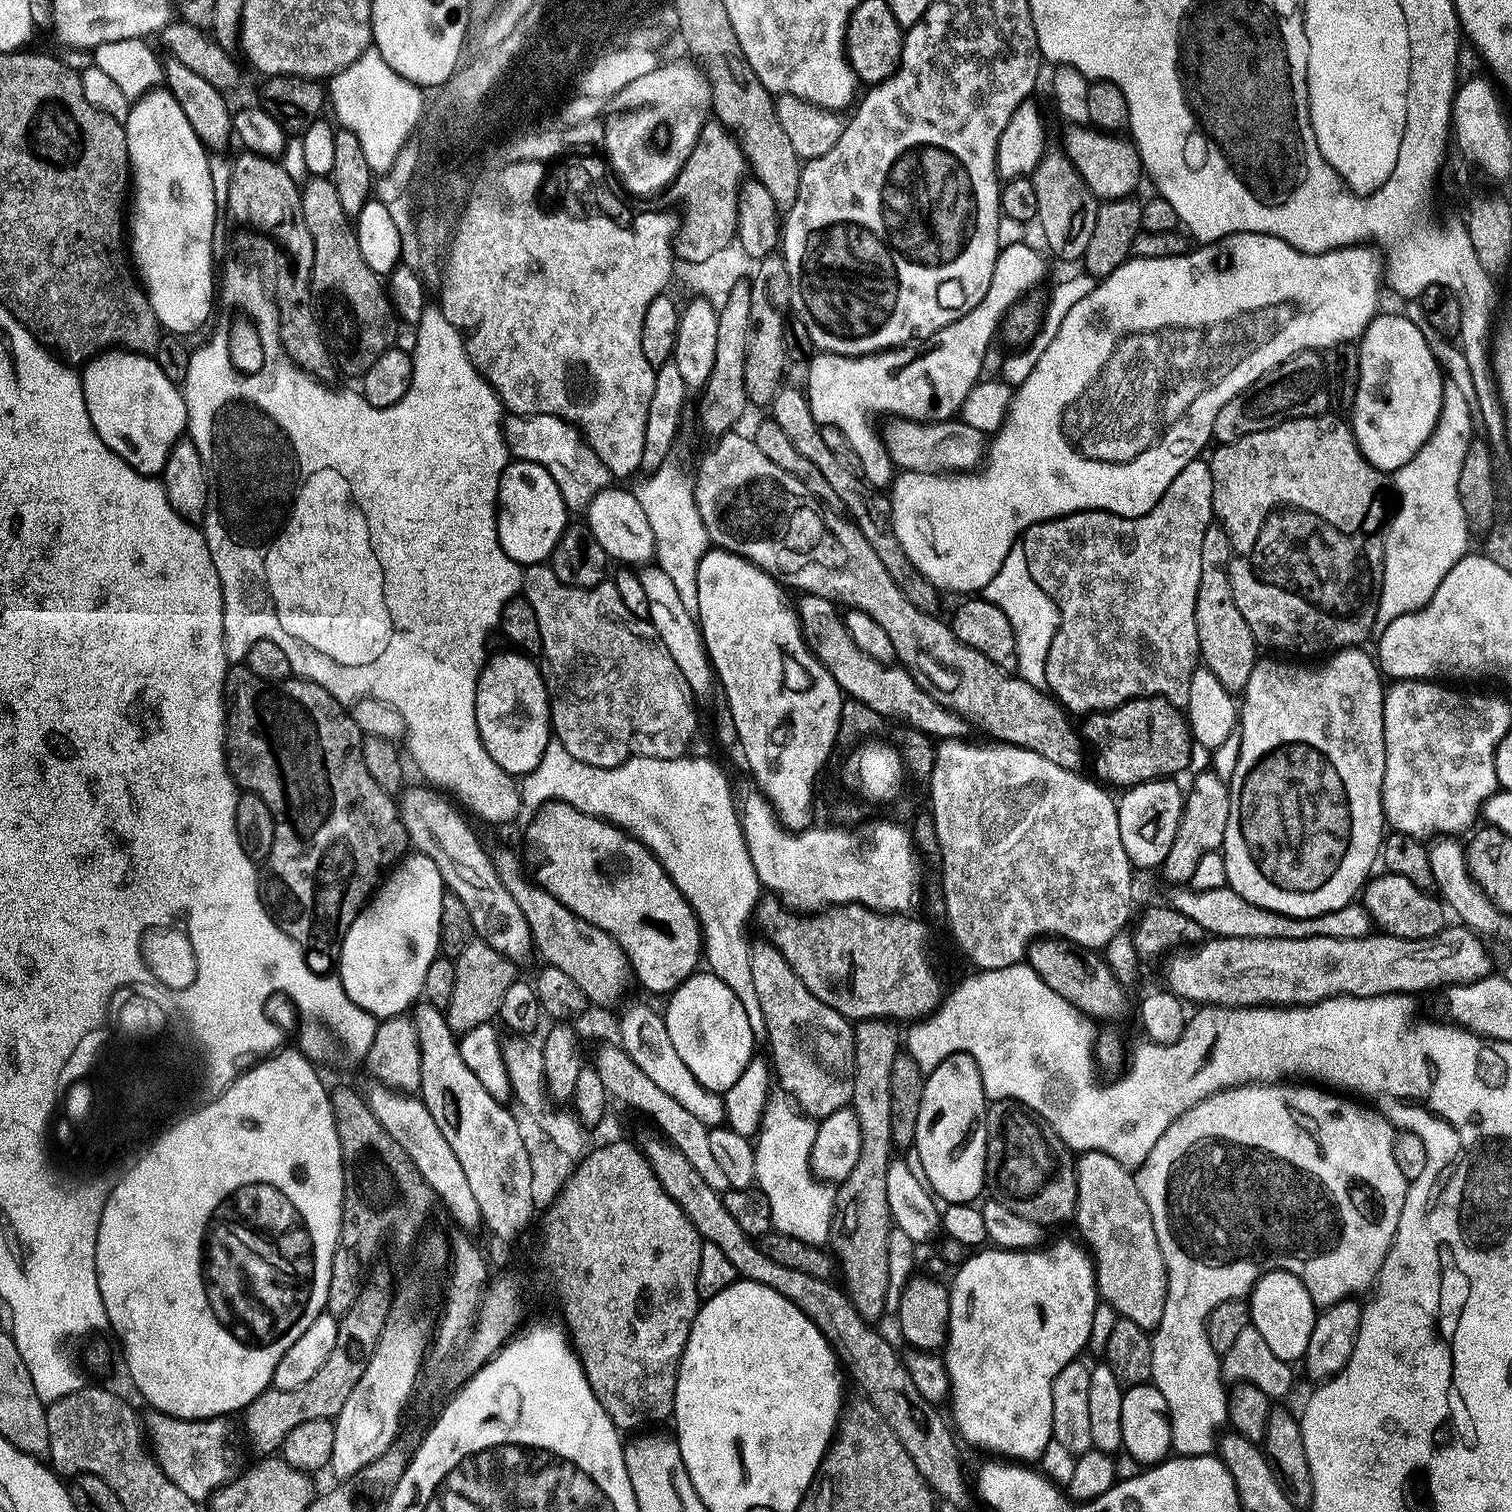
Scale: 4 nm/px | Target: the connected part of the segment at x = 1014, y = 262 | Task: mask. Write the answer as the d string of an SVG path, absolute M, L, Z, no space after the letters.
M1012 244L1001 251L994 278L990 282L990 290L986 298L966 318L946 326L938 334L921 344L903 349L892 349L888 352L878 352L874 355L850 357L817 353L809 361L808 388L806 395L814 420L821 428L829 430L834 428L844 432L848 444L852 447L854 455L860 459L859 471L863 479L867 480L873 488L881 490L891 489L894 483L894 465L884 447L881 433L871 427L871 414L890 414L899 419L912 420L916 423L940 423L955 420L961 415L966 398L970 398L970 390L974 390L981 383L984 372L984 359L988 356L988 347L992 339L997 339L1003 322L1009 312L1025 299L1044 280L1048 272L1048 264L1028 244Z

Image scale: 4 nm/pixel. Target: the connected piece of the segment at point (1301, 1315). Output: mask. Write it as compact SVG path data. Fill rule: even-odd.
M1268 1272L1252 1289L1250 1307L1252 1327L1262 1334L1262 1338L1266 1338L1266 1346L1270 1346L1270 1350L1274 1350L1274 1354L1287 1364L1303 1361L1308 1354L1310 1334L1314 1334L1318 1315L1316 1303L1310 1298L1304 1283L1289 1272Z

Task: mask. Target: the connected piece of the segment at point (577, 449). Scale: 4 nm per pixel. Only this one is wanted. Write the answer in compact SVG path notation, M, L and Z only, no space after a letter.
M512 416L504 425L504 439L508 441L508 451L516 460L525 460L545 468L558 482L558 490L562 490L562 498L568 503L569 513L587 513L592 505L592 499L598 494L608 491L614 477L606 465L594 454L594 450L574 424L567 424L557 416Z

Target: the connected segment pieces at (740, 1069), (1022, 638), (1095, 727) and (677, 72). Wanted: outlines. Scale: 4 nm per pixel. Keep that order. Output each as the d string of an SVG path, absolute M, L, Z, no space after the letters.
M713 974L691 976L674 996L680 999L680 1029L677 1027L672 1037L682 1062L706 1090L726 1094L742 1078L758 1051L745 1007Z
M1017 546L1012 549L1002 570L996 575L994 582L990 582L990 586L984 589L982 596L994 606L998 606L998 610L1002 610L1002 614L1006 614L1006 618L1010 618L1010 626L1016 635L1016 663L1019 679L1025 680L1034 688L1043 689L1048 682L1046 662L1050 658L1050 646L1052 639L1056 636L1056 631L1060 629L1060 612L1057 610L1055 602L1046 594L1046 590L1042 590L1042 586L1038 586L1038 582L1034 582L1034 578L1030 578L1030 566L1026 566L1026 554L1023 547Z
M1166 699L1131 700L1113 712L1087 717L1085 724L1088 725L1082 732L1100 755L1101 774L1109 780L1109 785L1117 784L1120 790L1134 788L1147 780L1179 777L1179 772L1192 764L1194 739L1187 715Z
M685 58L672 64L662 64L638 82L622 90L614 99L617 109L629 110L637 108L662 107L678 116L678 138L672 140L674 156L676 156L676 172L680 175L694 152L702 131L709 123L712 114L712 84L695 61Z

